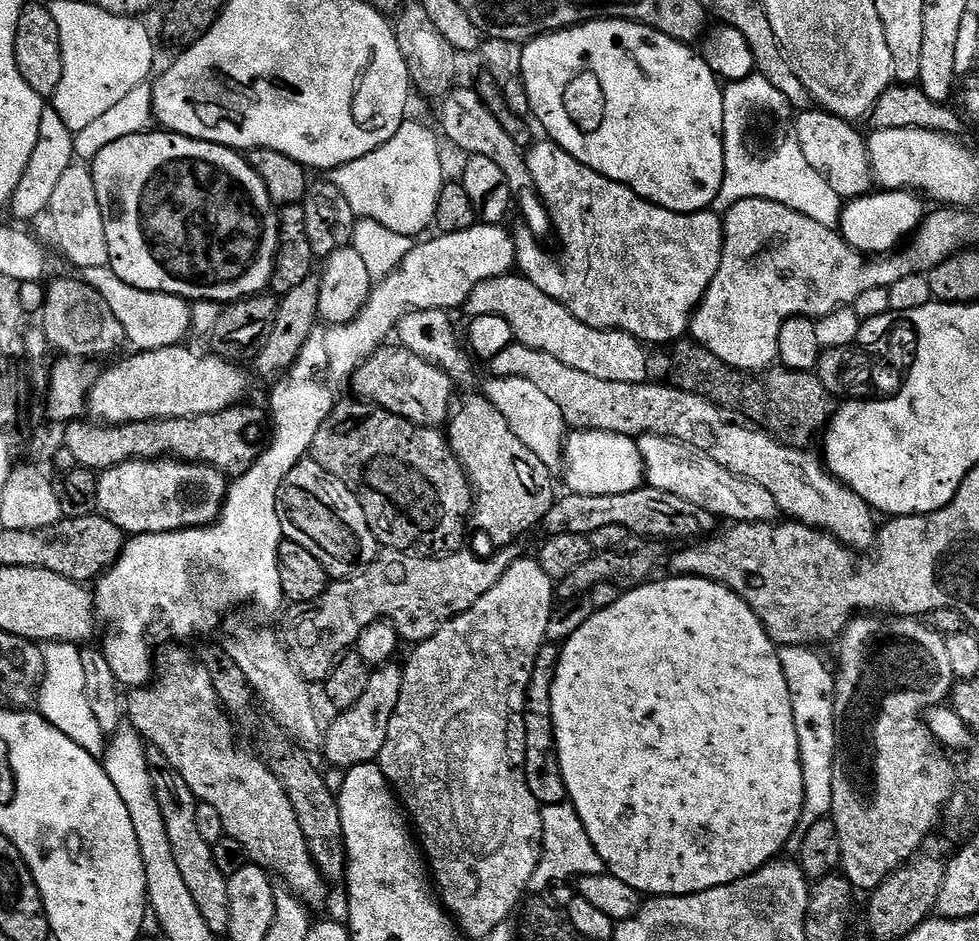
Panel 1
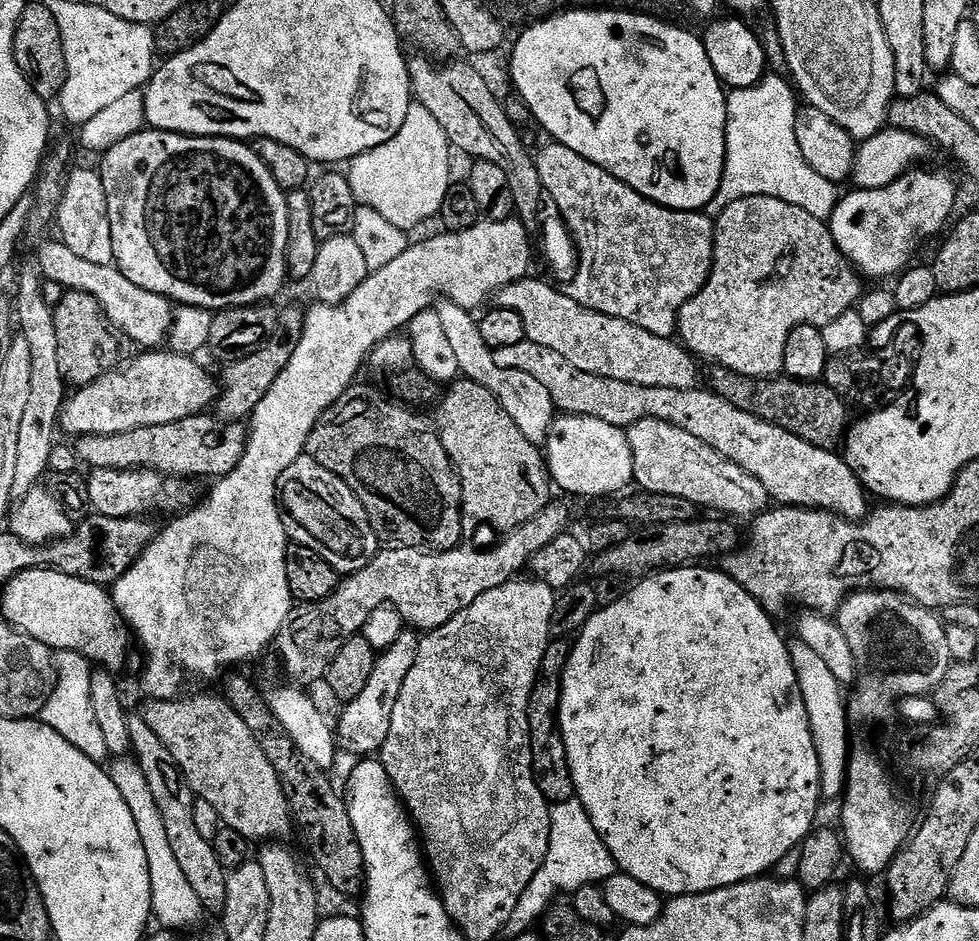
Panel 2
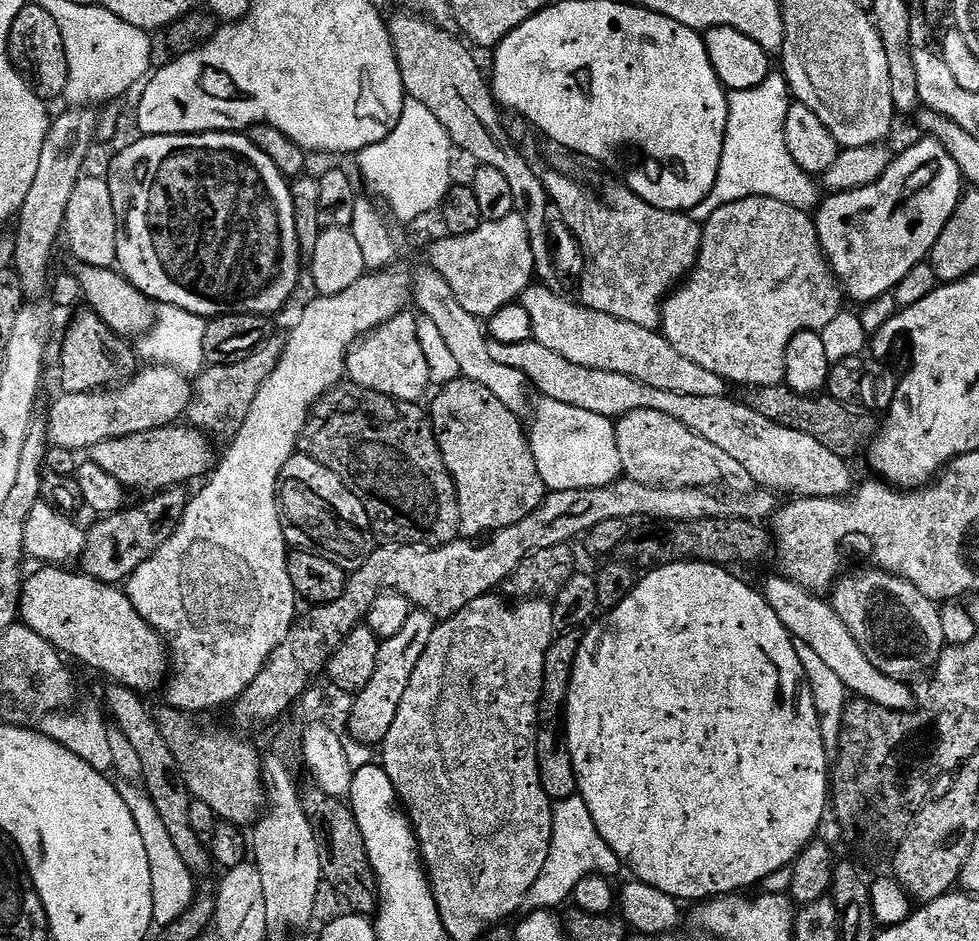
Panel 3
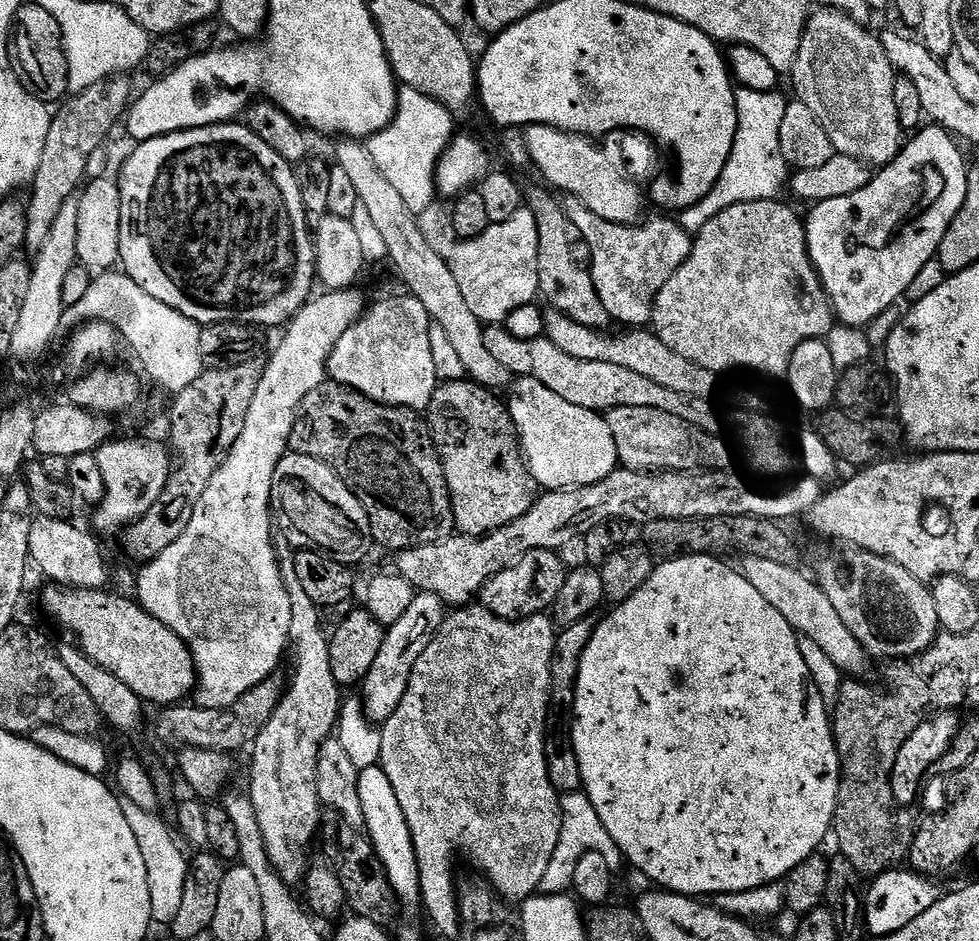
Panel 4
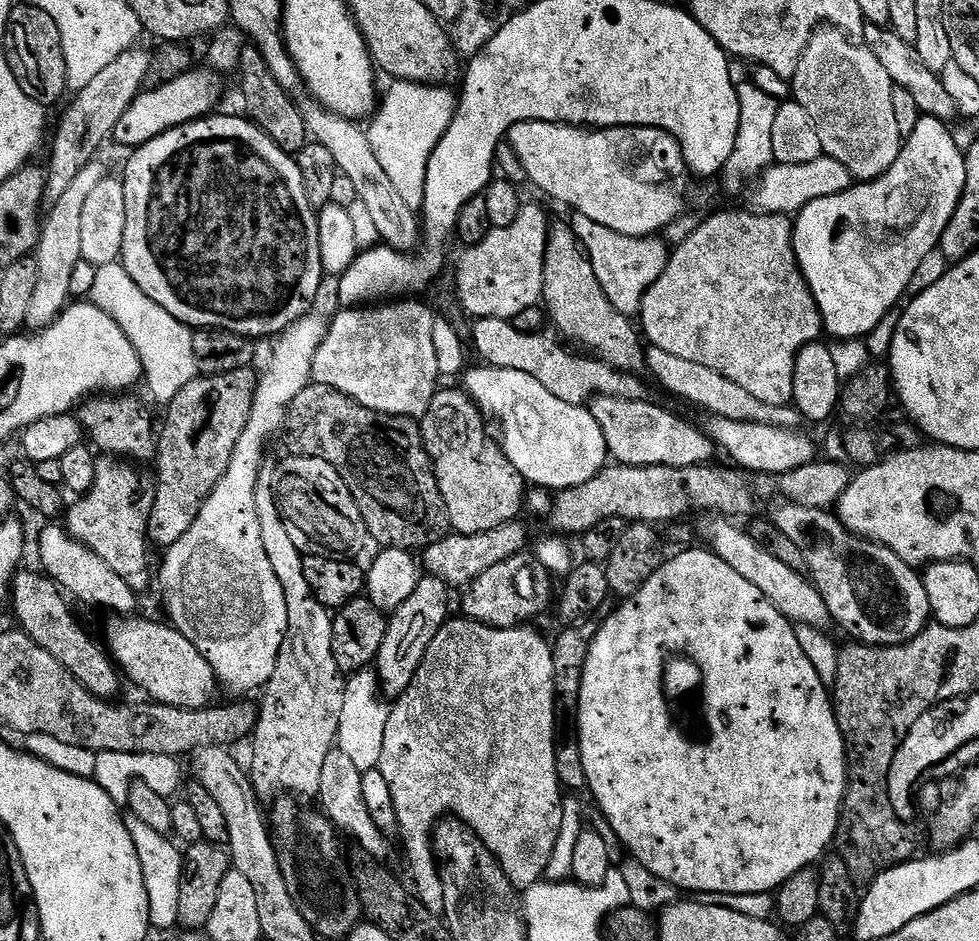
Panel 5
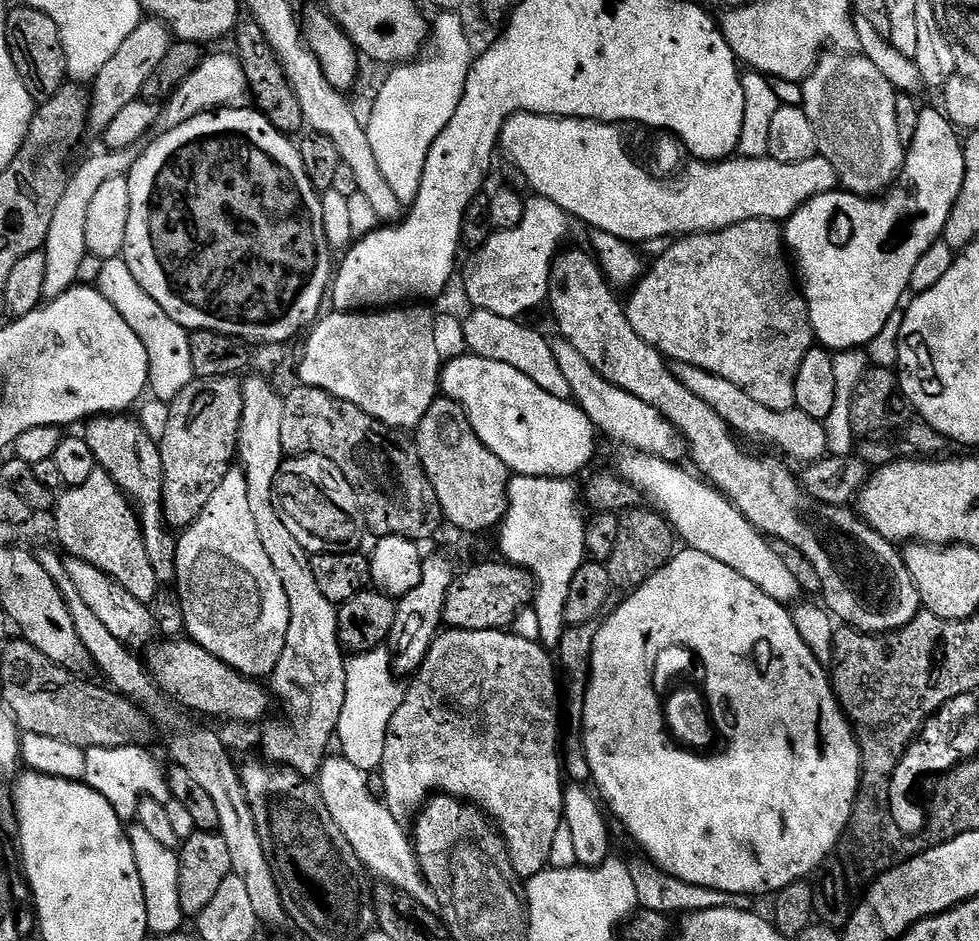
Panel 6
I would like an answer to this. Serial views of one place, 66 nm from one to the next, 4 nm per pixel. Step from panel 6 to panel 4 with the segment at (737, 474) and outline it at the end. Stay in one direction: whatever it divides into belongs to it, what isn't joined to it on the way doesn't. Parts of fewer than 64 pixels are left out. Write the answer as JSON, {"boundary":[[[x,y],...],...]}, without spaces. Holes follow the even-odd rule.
{"boundary":[[[539,186],[526,196],[526,206],[534,214],[538,222],[538,282],[539,295],[548,299],[549,309],[566,314],[566,318],[574,318],[582,326],[607,329],[610,317],[606,306],[594,290],[591,271],[576,261],[576,248],[572,245],[574,229],[564,212],[564,205],[547,187]],[[851,546],[837,549],[817,562],[814,576],[842,622],[846,622],[846,630],[858,638],[869,657],[895,662],[928,649],[941,631],[931,587],[914,578],[910,570],[902,570],[898,562],[890,562],[890,558]]]}

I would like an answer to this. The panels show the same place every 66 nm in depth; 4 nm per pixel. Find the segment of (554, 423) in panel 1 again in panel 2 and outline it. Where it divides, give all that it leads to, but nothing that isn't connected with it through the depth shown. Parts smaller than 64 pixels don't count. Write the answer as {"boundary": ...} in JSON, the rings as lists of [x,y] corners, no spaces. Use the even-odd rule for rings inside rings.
{"boundary":[[[444,302],[435,311],[438,318],[442,318],[442,327],[450,337],[450,347],[458,357],[460,376],[478,382],[478,386],[486,386],[486,390],[490,390],[490,394],[498,398],[502,410],[506,410],[506,414],[514,418],[514,426],[518,426],[518,430],[526,434],[528,441],[537,446],[543,445],[558,416],[556,403],[550,398],[550,390],[546,390],[546,386],[542,386],[542,382],[538,382],[534,374],[526,374],[526,370],[506,370],[498,366],[498,362],[494,362],[492,357],[493,349],[482,342],[477,317],[469,309]]]}

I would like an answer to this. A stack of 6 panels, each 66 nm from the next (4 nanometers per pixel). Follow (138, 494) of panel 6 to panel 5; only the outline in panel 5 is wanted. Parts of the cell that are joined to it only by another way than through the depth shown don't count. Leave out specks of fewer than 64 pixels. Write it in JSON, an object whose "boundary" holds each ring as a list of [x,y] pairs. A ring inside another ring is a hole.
{"boundary":[[[104,394],[99,398],[85,400],[78,408],[80,427],[84,429],[87,439],[97,449],[100,447],[101,453],[127,458],[132,462],[155,461],[158,456],[157,429],[152,429],[152,416],[147,406],[132,395],[136,394]]]}

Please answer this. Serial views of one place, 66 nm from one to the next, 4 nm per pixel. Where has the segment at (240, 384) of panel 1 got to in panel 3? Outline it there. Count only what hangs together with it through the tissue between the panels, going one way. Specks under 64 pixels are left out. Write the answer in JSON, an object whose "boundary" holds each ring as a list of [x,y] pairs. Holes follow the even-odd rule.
{"boundary":[[[144,366],[131,380],[99,392],[70,394],[64,392],[46,415],[48,438],[53,448],[65,448],[77,454],[90,450],[98,442],[142,434],[146,430],[167,428],[185,415],[192,401],[193,385],[189,377],[173,368]]]}

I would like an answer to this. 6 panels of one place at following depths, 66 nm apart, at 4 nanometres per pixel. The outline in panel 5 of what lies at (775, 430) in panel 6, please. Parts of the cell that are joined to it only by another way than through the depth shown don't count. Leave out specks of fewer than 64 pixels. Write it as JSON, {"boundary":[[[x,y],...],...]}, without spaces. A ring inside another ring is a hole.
{"boundary":[[[649,347],[646,352],[646,368],[647,371],[652,371],[657,380],[665,384],[678,399],[685,400],[688,404],[697,404],[708,416],[731,418],[734,422],[754,422],[762,426],[794,429],[801,427],[802,417],[795,406],[770,406],[770,402],[754,398],[754,394],[738,386],[738,382],[730,382],[730,378],[718,374],[718,370],[710,370],[710,366],[702,366],[699,362],[690,362],[674,354],[666,354],[666,350]]]}

